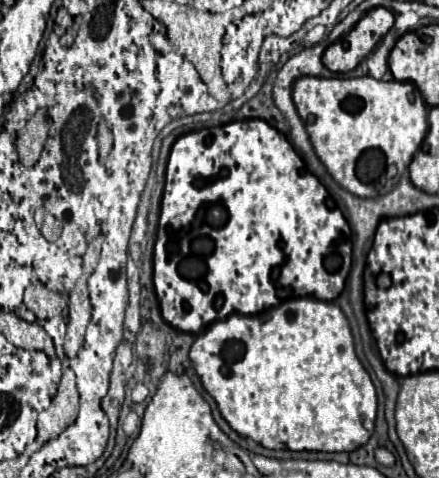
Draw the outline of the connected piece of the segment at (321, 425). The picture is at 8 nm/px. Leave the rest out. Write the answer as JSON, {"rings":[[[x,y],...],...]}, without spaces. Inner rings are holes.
{"rings":[[[293,297],[255,315],[231,315],[209,325],[195,339],[189,357],[227,423],[239,435],[267,449],[355,451],[373,433],[377,415],[375,385],[355,353],[349,321],[333,301]]]}

